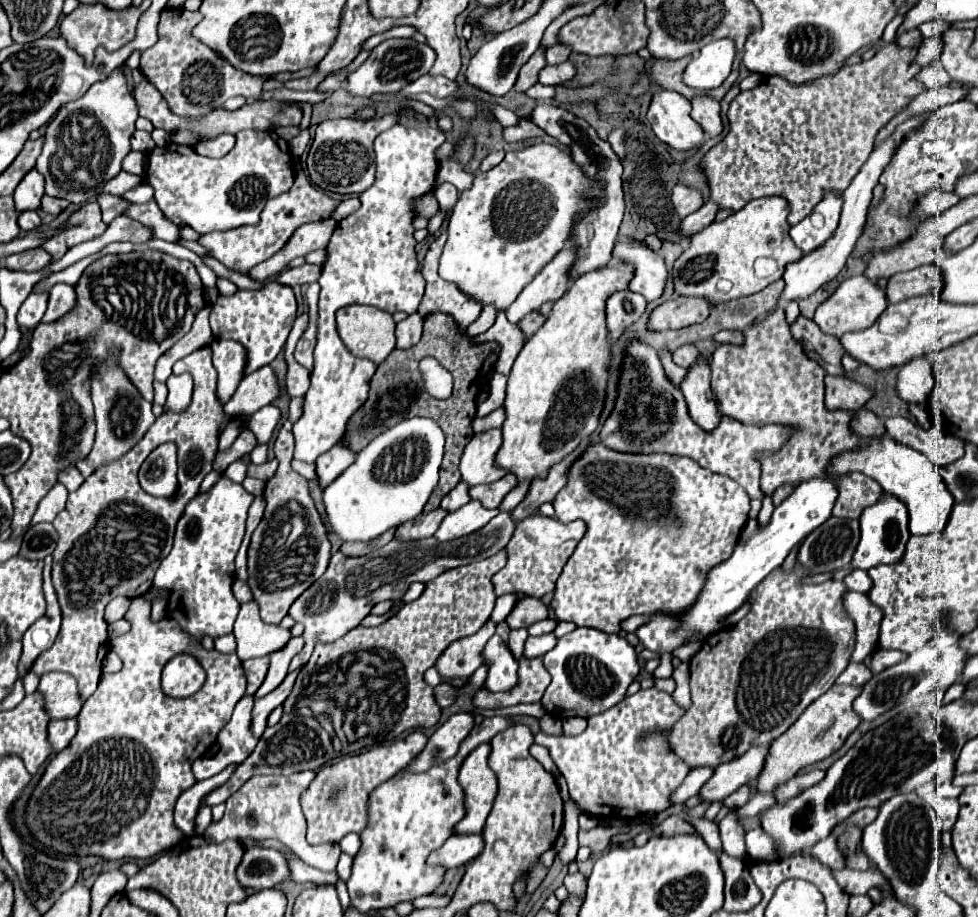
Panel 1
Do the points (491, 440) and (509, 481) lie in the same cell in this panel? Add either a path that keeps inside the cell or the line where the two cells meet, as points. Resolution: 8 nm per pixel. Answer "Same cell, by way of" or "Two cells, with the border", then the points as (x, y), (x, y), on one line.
Two cells, with the border (470, 487), (478, 486), (481, 484), (492, 484), (493, 482), (497, 482), (497, 480), (503, 478), (503, 476), (506, 476), (508, 473)

